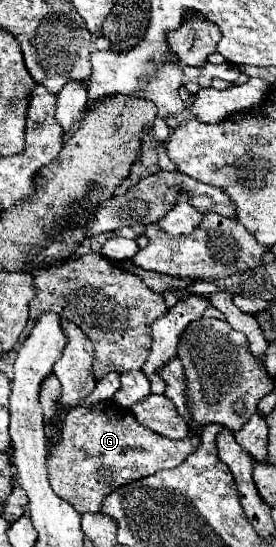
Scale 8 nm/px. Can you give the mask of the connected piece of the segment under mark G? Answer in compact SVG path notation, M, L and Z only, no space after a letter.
M113 400L97 406L77 406L63 420L61 438L49 450L49 482L53 492L73 504L81 514L99 512L103 496L157 470L179 466L189 452L197 450L199 442L199 434L183 440L159 436L137 424L129 408L117 406Z

